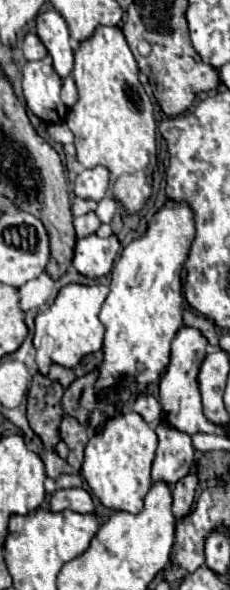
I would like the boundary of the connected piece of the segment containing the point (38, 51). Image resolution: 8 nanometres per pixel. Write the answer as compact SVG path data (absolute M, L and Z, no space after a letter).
M28 33L22 41L22 53L28 61L38 61L38 59L44 59L48 55L46 47L42 45L42 41L38 39L38 35L34 33Z

